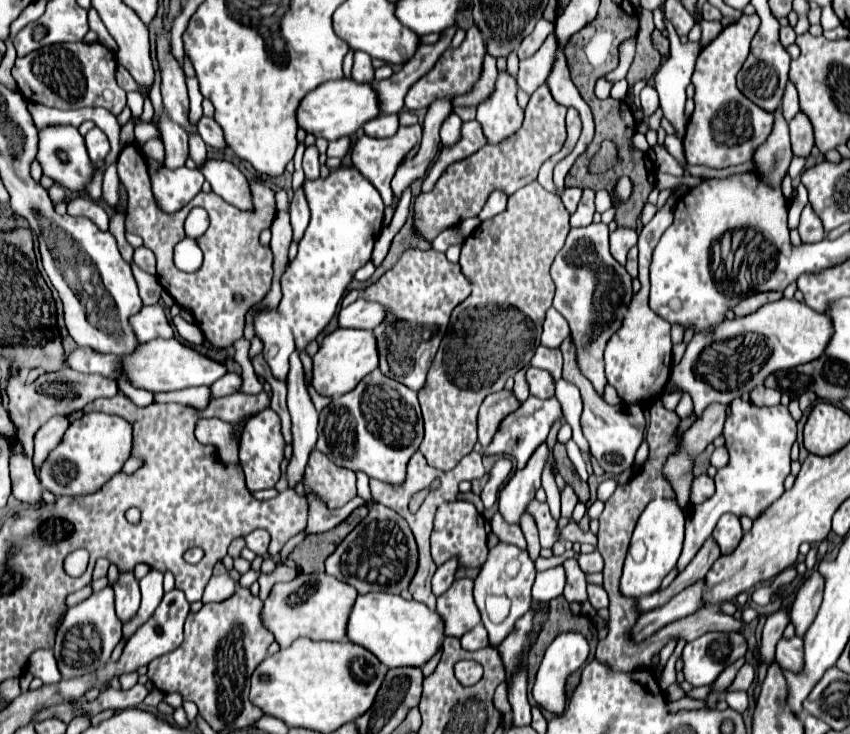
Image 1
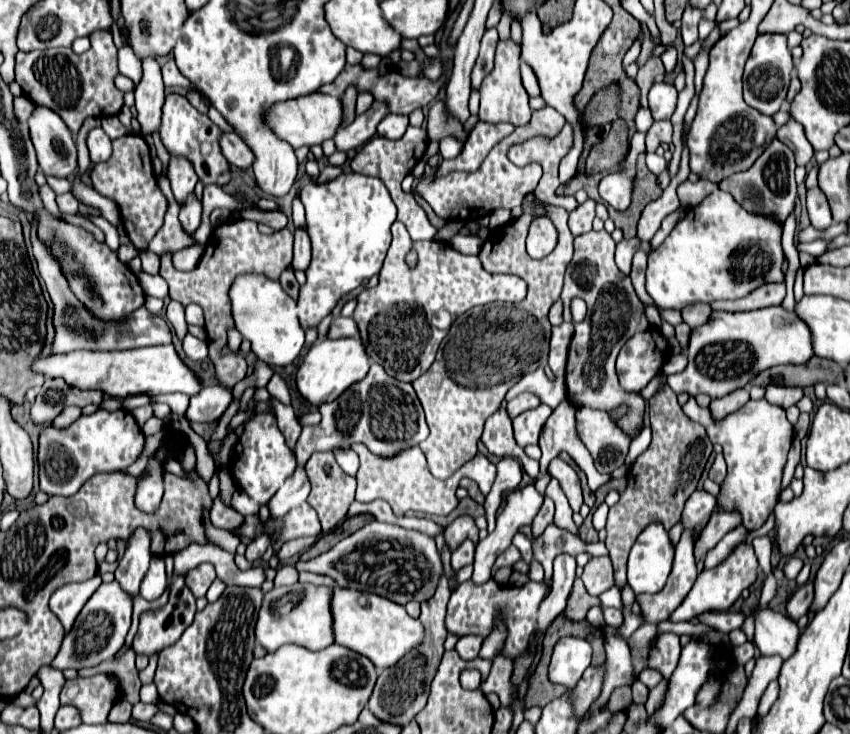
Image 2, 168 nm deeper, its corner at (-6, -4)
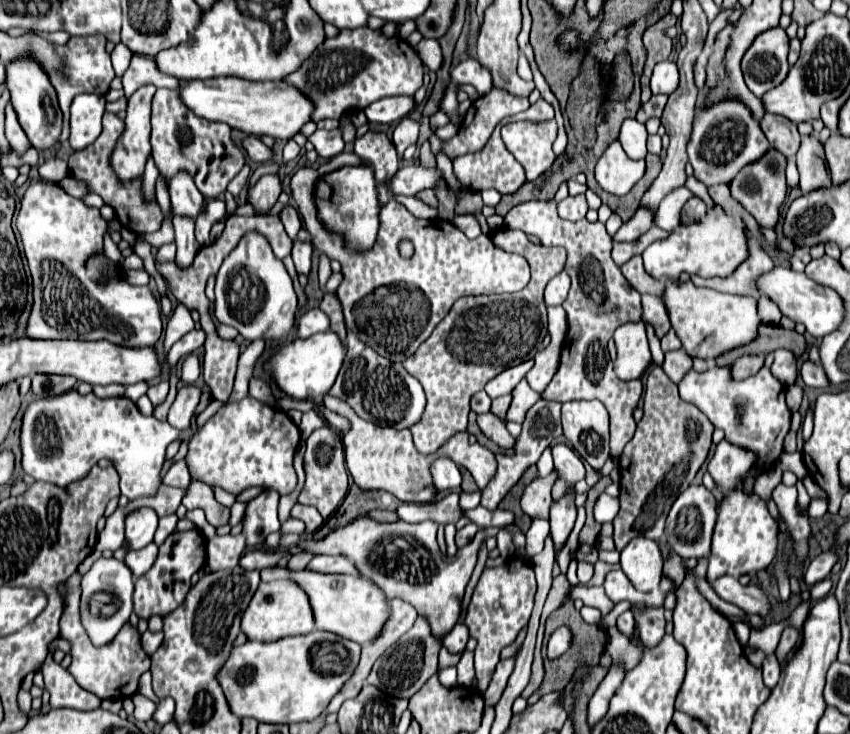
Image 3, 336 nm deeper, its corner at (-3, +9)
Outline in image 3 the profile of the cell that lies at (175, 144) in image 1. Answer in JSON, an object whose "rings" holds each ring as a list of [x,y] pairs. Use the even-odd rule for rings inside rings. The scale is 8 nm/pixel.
{"rings":[[[182,171],[170,183],[170,201],[172,201],[172,213],[174,215],[196,219],[202,211],[204,197],[196,189],[192,177],[186,171]]]}

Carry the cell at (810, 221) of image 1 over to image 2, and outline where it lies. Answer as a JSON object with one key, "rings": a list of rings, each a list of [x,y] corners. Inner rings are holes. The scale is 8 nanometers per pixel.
{"rings":[[[819,188],[807,190],[807,210],[809,210],[811,226],[815,230],[827,230],[833,224],[827,198],[825,198],[825,194]]]}

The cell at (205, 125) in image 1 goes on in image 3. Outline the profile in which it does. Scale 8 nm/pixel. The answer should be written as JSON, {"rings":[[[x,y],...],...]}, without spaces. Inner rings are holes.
{"rings":[[[254,135],[246,137],[246,139],[242,141],[242,147],[246,149],[248,157],[250,157],[252,161],[256,161],[256,163],[266,163],[266,161],[274,159],[274,151],[272,151],[270,147],[266,147],[266,145],[264,145],[258,137],[254,137]]]}

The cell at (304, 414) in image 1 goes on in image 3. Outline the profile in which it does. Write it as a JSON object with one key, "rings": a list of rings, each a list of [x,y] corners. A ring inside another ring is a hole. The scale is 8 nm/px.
{"rings":[[[264,491],[252,501],[248,501],[242,521],[242,533],[246,537],[246,549],[262,547],[266,543],[266,537],[280,529],[278,521],[278,493],[276,491]]]}

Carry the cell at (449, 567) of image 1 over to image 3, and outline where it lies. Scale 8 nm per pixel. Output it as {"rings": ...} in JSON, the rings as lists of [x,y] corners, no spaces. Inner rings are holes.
{"rings":[[[468,523],[468,525],[464,525],[462,529],[458,529],[458,531],[456,531],[456,545],[458,545],[458,547],[468,545],[468,543],[472,541],[472,537],[476,535],[476,531],[478,531],[476,523]]]}

